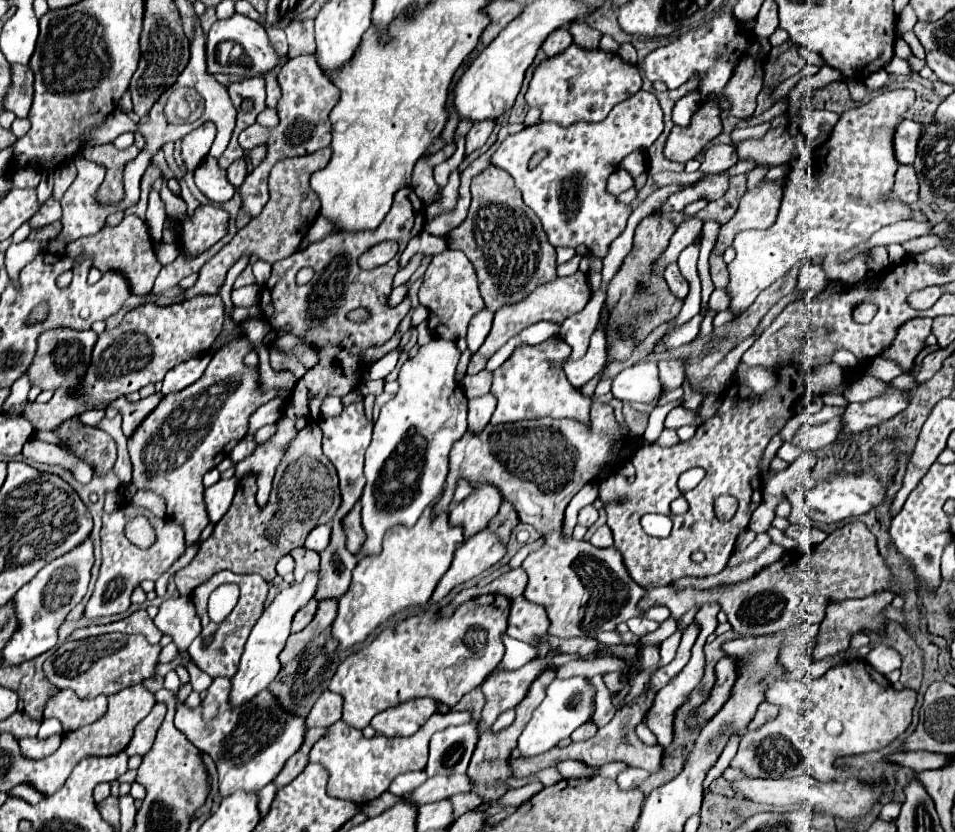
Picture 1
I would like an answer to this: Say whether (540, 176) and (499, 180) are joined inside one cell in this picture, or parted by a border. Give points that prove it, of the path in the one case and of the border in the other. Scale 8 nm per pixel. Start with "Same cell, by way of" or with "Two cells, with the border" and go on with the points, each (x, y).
Two cells, with the border (490, 165), (501, 168), (510, 174), (514, 179), (515, 185), (521, 190), (526, 206), (529, 206), (534, 211), (534, 214), (538, 215), (545, 231)

